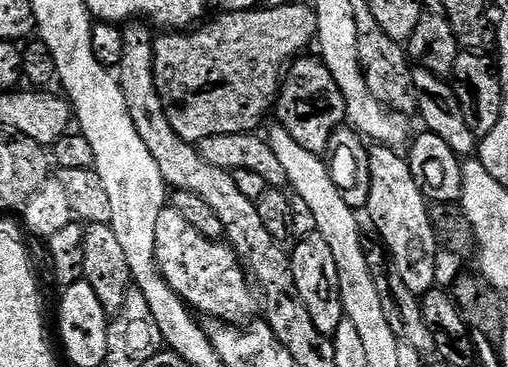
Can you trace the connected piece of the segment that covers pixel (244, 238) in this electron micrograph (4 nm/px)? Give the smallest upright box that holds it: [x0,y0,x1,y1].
[117,22,291,280]

